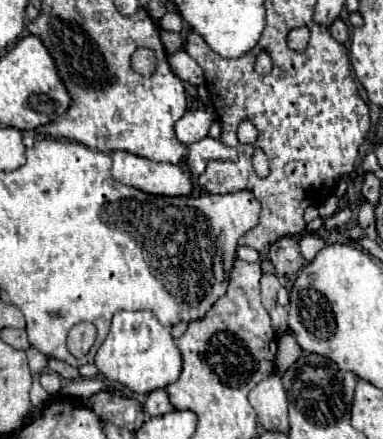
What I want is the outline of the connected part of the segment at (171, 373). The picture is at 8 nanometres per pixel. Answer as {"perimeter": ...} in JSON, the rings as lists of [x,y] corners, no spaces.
{"perimeter":[[[117,312],[113,316],[111,330],[109,330],[105,342],[97,350],[95,366],[99,368],[99,372],[107,380],[119,382],[121,386],[127,386],[135,394],[151,394],[153,390],[163,388],[163,386],[167,386],[167,384],[171,384],[171,382],[175,382],[179,378],[181,354],[179,354],[179,348],[175,346],[173,338],[171,338],[171,330],[163,328],[153,312]]]}

